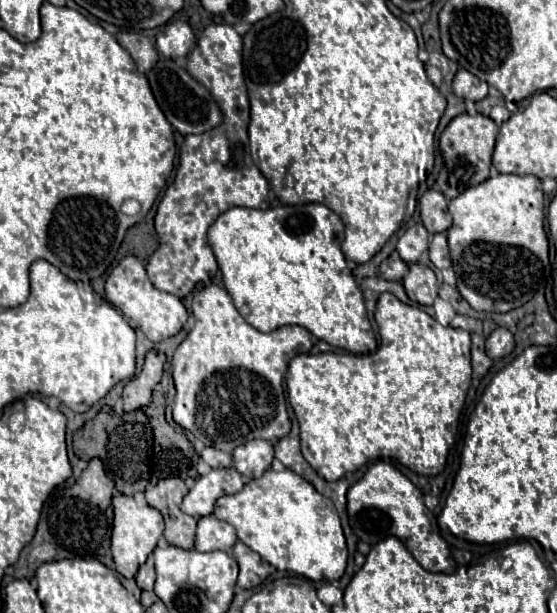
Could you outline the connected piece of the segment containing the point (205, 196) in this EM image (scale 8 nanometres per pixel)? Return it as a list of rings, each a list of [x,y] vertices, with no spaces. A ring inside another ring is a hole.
[[[221,23],[221,25],[209,25],[199,41],[197,47],[187,57],[187,71],[189,75],[205,85],[209,93],[219,103],[225,119],[219,127],[203,133],[203,135],[187,135],[181,153],[179,153],[179,167],[175,171],[175,181],[167,187],[165,195],[161,197],[155,213],[155,231],[159,235],[159,247],[151,255],[147,263],[147,275],[151,283],[167,293],[173,293],[177,297],[185,297],[193,291],[193,287],[201,281],[209,281],[217,273],[217,261],[215,255],[207,243],[207,229],[213,225],[213,221],[231,207],[253,207],[253,209],[267,209],[269,207],[269,183],[265,181],[263,173],[255,167],[249,155],[249,97],[247,87],[243,81],[243,59],[241,59],[243,39],[235,31],[233,25]]]

